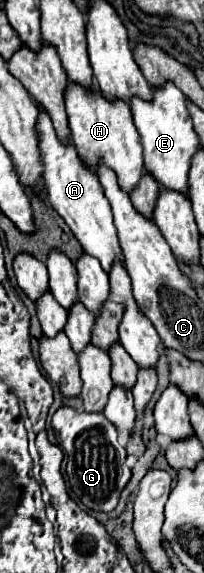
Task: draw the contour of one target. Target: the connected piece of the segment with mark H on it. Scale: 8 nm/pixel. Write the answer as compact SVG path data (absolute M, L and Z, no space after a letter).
M67 82L65 106L69 114L69 130L79 154L83 154L83 160L91 168L95 168L97 162L103 160L111 170L117 172L119 186L125 192L133 190L139 182L139 174L143 172L143 148L131 118L129 104L119 102L119 98L109 100L101 90L87 88L77 82Z

